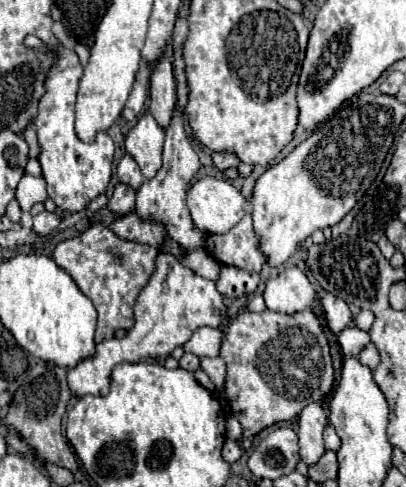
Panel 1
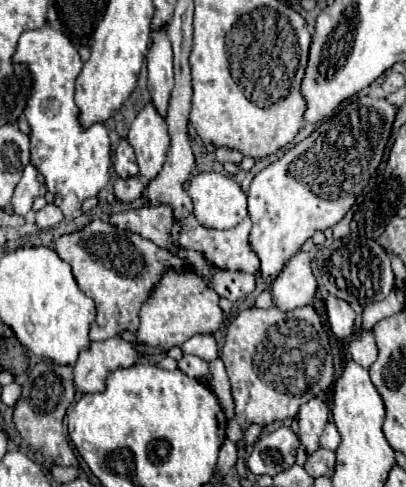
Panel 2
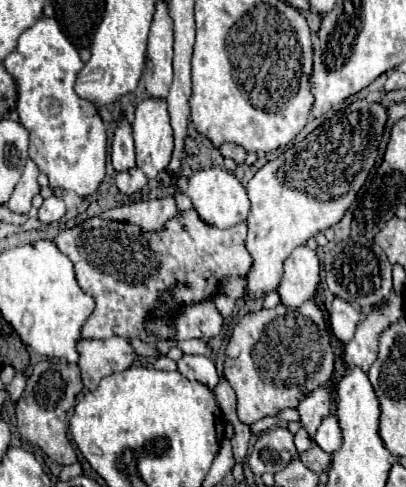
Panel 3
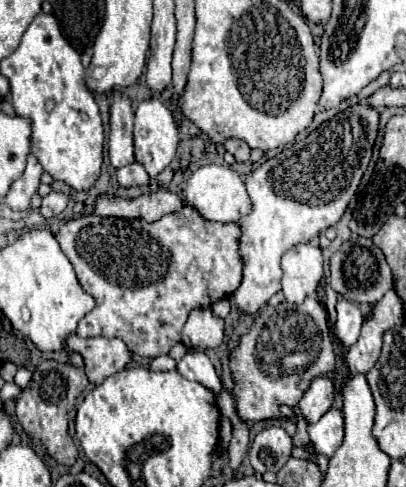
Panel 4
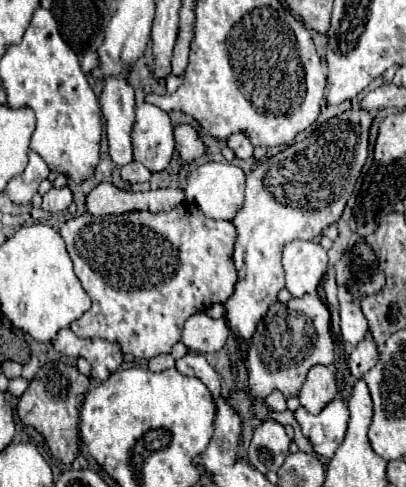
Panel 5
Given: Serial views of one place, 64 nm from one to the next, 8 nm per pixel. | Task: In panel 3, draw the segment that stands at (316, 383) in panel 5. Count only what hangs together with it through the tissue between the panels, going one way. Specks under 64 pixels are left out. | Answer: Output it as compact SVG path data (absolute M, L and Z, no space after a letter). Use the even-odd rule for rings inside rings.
M320 386L310 396L306 396L298 406L298 414L300 414L300 426L308 432L310 440L312 440L320 422L330 414L330 392L328 392L328 388Z

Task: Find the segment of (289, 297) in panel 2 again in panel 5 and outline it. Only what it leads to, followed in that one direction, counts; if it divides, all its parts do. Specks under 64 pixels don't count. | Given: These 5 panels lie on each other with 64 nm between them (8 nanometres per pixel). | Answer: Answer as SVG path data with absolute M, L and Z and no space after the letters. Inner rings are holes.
M290 242L282 252L282 266L286 274L286 290L292 298L316 292L322 276L326 274L328 256L316 242Z

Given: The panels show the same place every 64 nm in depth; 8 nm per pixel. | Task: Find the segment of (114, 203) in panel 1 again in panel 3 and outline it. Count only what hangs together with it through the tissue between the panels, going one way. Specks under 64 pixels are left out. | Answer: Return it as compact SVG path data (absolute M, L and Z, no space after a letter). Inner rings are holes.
M132 168L128 172L116 174L116 186L126 196L132 196L132 194L140 192L146 184L148 184L148 178L144 176L144 172L140 172L140 168Z

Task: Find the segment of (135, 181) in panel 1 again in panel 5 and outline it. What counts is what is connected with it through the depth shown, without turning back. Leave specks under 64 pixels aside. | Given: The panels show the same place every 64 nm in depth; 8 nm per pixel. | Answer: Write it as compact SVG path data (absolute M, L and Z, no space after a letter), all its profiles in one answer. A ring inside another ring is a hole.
M108 80L104 84L102 114L106 118L106 136L110 144L110 158L114 164L124 166L132 162L130 132L134 126L134 90L128 80Z

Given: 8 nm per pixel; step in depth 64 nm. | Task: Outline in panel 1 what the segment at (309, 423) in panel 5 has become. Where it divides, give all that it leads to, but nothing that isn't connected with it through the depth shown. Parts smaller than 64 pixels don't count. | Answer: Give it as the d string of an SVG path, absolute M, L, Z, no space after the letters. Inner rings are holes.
M326 426L326 430L324 430L324 446L326 446L326 450L338 450L340 448L340 438L332 426Z

